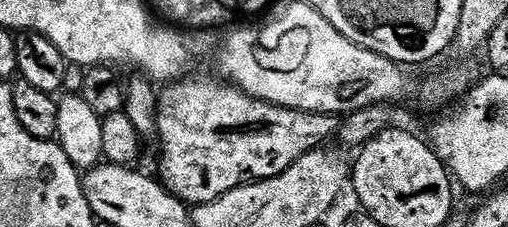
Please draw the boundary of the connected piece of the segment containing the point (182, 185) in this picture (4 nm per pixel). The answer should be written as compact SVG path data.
M202 75L195 79L178 79L171 87L161 88L158 97L156 139L162 142L162 171L166 174L161 176L160 182L187 205L216 201L225 191L257 181L258 171L270 171L268 179L276 177L272 147L276 143L272 132L274 104L254 99L233 83L218 79L205 79Z

